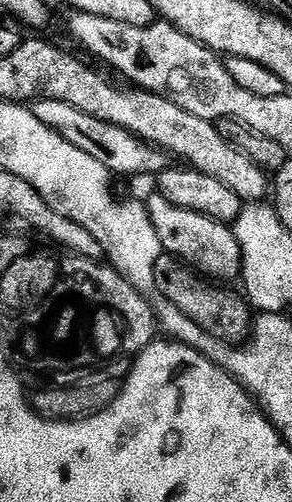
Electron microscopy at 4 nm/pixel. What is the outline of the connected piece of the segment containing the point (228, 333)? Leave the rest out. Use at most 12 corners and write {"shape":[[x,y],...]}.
{"shape":[[174,256],[156,259],[154,288],[221,341],[252,332],[245,296]]}

